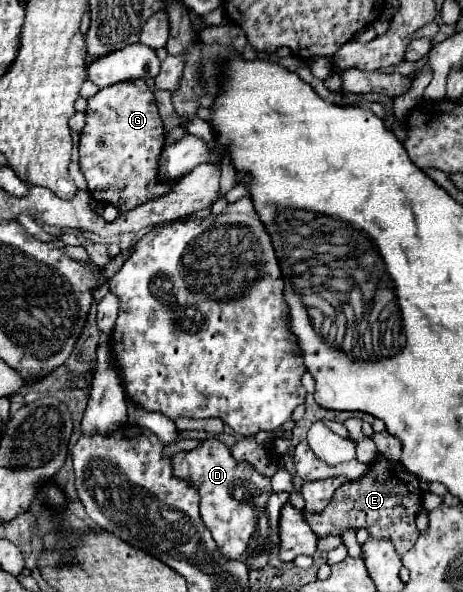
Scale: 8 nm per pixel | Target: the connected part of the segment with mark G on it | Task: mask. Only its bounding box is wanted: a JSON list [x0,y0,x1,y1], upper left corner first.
[80,79,170,213]

